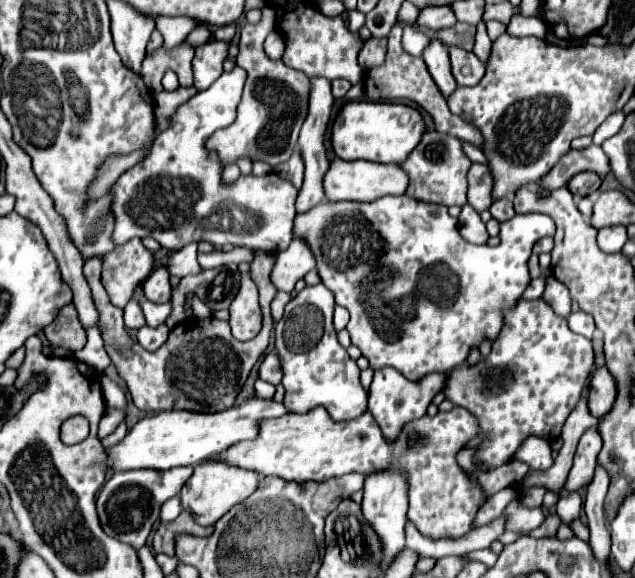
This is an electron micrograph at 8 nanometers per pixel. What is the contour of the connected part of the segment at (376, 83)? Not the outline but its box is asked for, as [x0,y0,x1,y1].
[363,25,483,147]

